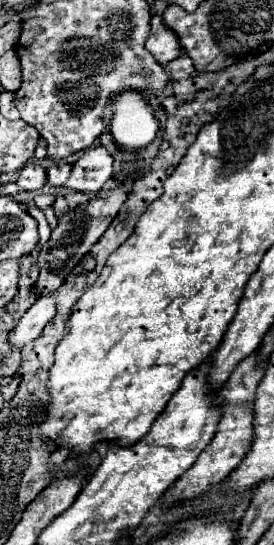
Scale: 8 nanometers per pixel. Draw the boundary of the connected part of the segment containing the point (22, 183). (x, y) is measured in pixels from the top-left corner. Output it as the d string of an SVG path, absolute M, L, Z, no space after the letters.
M28 164L22 168L20 172L20 178L16 180L16 184L22 188L22 190L28 190L28 192L38 192L44 188L46 184L46 170L38 164Z

